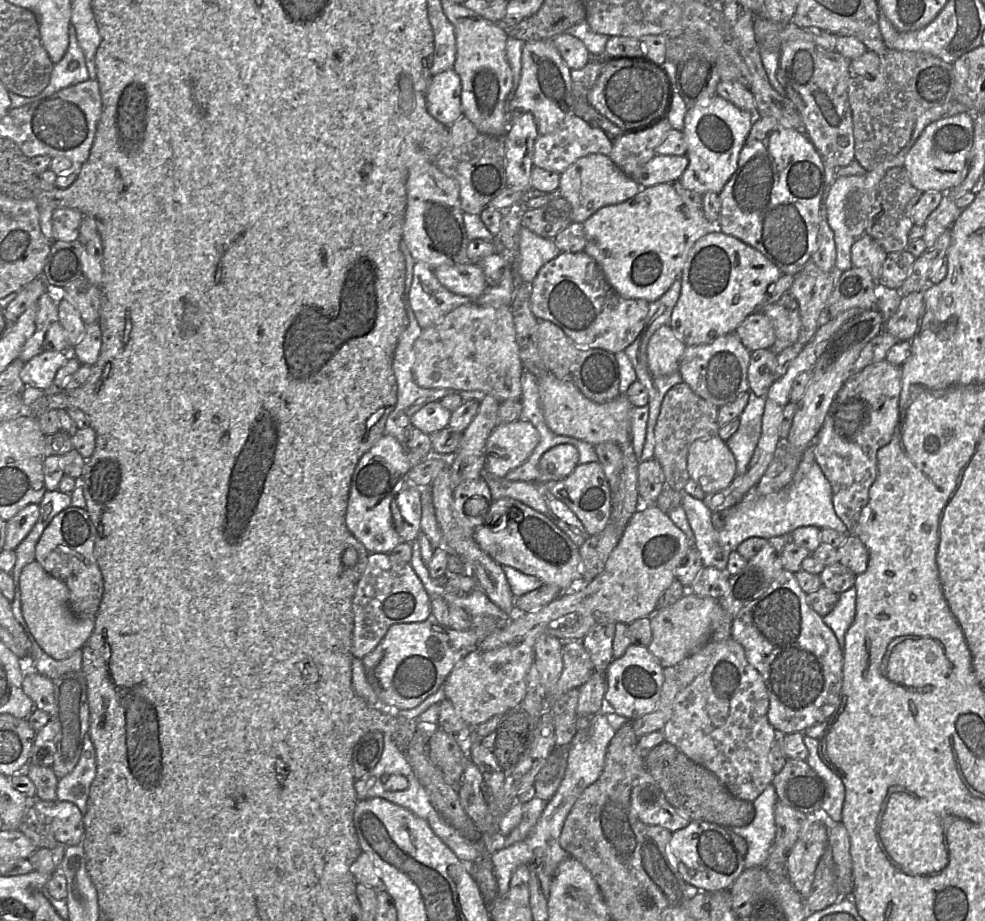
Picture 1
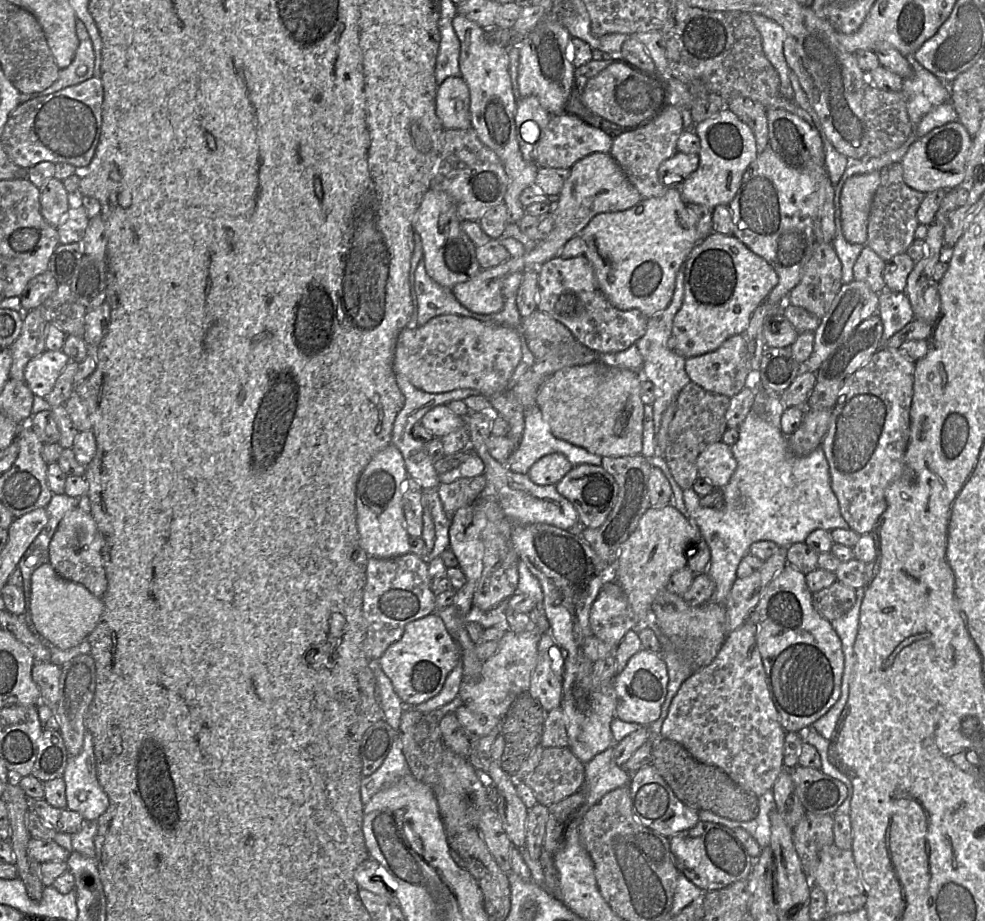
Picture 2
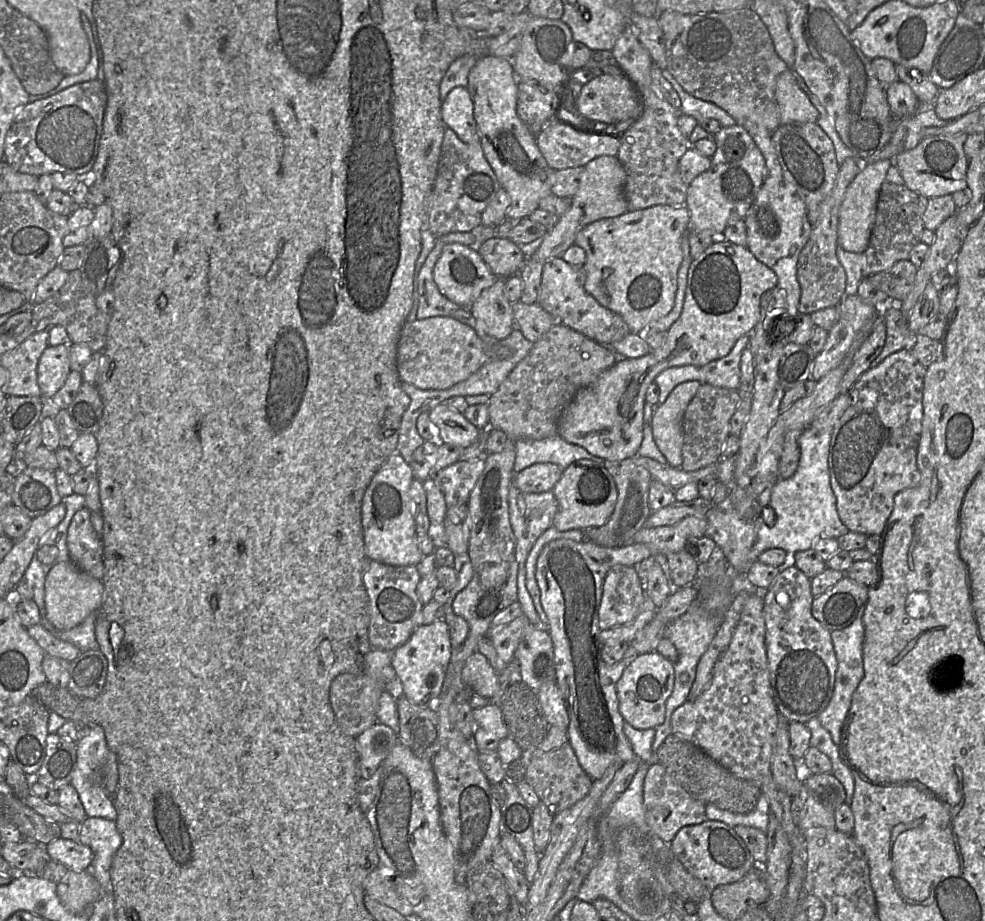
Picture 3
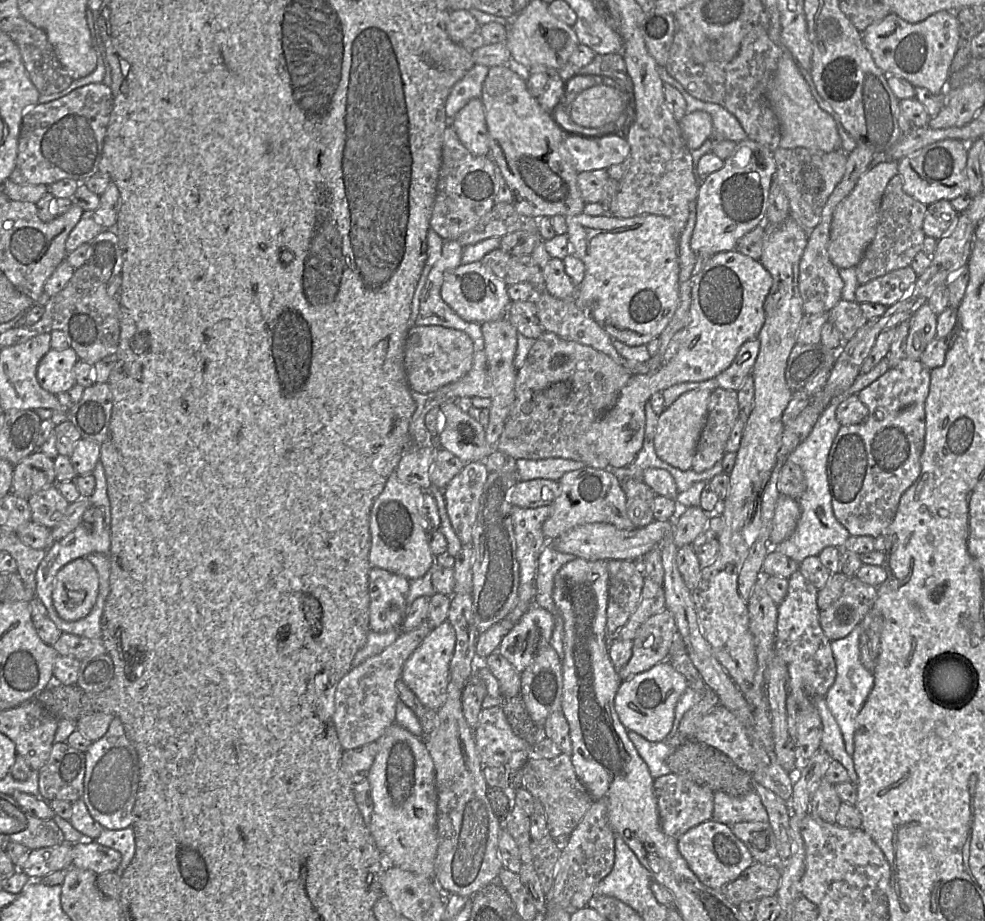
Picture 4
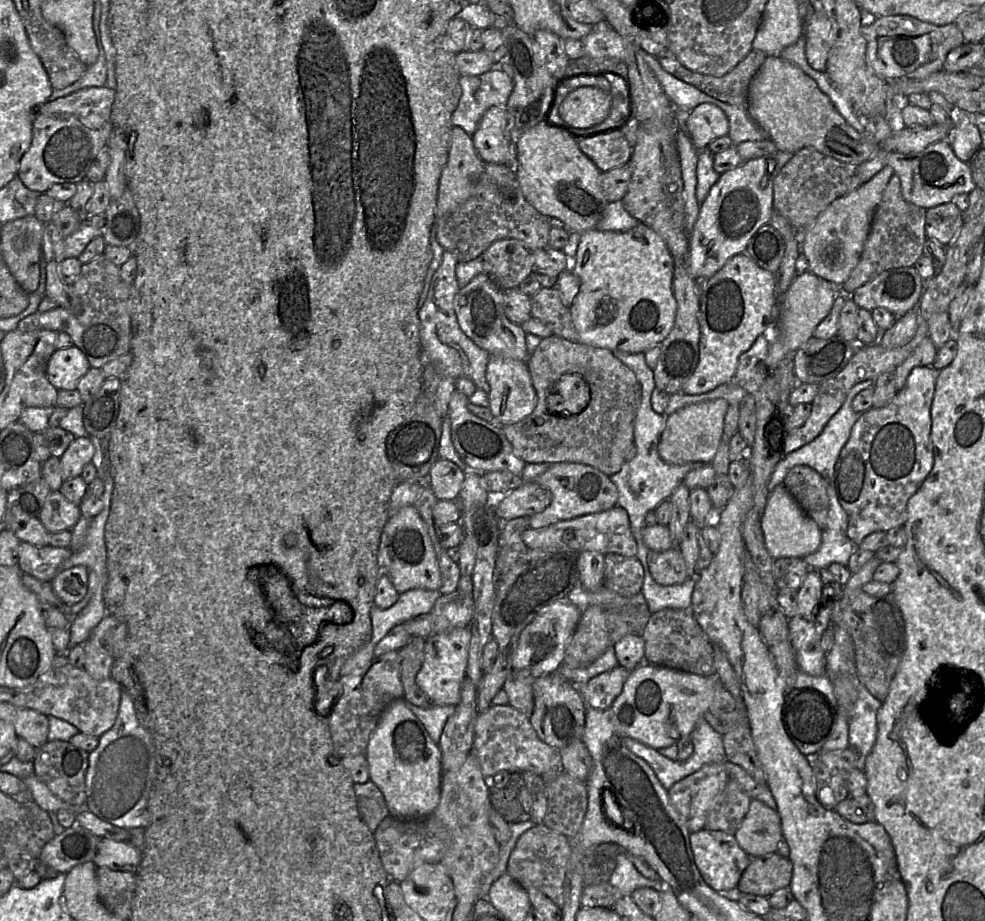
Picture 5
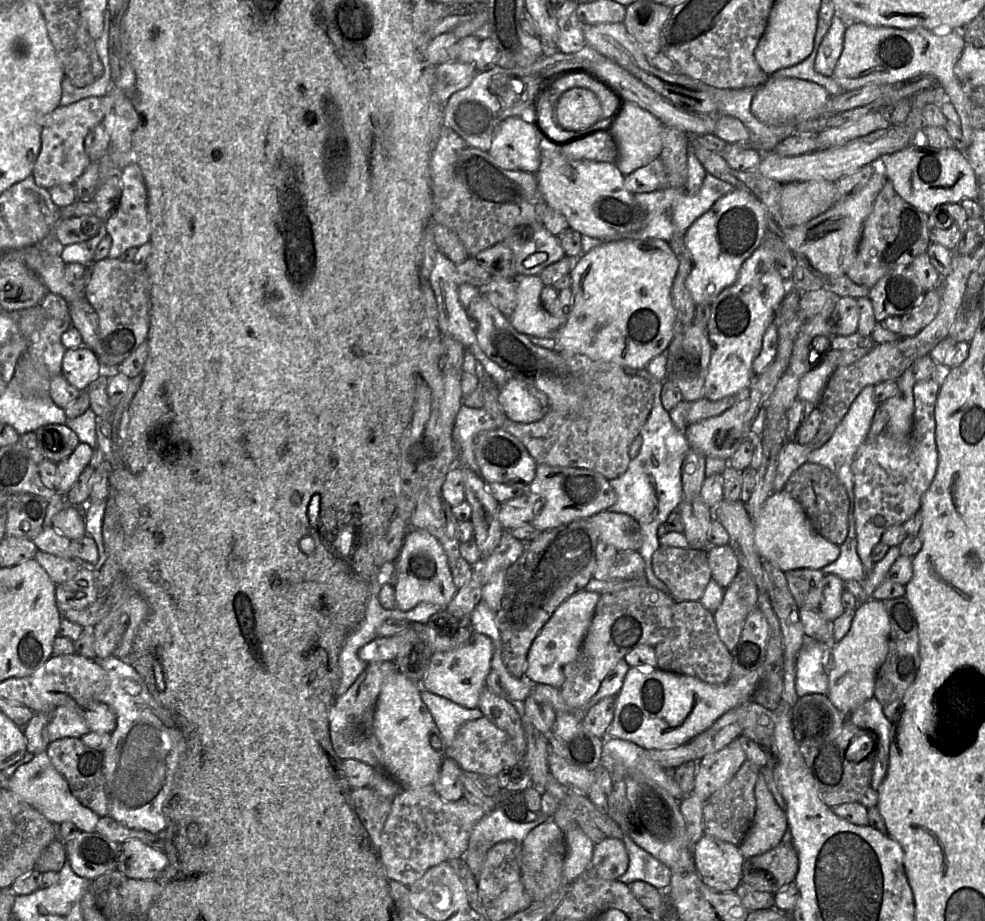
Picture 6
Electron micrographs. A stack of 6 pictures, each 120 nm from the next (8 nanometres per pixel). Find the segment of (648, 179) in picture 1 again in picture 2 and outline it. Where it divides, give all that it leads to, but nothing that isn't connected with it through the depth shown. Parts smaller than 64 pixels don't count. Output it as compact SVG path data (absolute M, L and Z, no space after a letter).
M677 152L663 161L658 168L660 182L666 187L679 187L698 168L697 154Z

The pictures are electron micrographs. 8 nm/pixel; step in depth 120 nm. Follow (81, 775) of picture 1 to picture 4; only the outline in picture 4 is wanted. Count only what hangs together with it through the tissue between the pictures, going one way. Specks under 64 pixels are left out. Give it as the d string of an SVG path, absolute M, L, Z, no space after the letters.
M114 717L107 732L93 741L84 754L86 768L82 800L89 813L104 828L116 830L131 827L133 807L142 781L142 765L121 720Z

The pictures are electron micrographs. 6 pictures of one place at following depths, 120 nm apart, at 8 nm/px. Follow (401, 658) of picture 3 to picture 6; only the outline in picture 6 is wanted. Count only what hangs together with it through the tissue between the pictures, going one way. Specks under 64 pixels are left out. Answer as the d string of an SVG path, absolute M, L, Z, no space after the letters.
M474 631L464 646L456 650L432 654L421 686L425 690L465 708L478 708L481 692L487 687L487 676L492 669L493 653L492 640L484 634Z

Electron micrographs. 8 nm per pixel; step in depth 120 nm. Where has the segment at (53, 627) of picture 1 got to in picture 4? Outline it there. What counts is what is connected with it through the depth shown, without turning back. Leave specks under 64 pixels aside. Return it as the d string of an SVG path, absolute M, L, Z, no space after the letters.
M86 558L75 559L62 567L54 579L53 606L63 620L79 620L93 608L98 589L94 566Z

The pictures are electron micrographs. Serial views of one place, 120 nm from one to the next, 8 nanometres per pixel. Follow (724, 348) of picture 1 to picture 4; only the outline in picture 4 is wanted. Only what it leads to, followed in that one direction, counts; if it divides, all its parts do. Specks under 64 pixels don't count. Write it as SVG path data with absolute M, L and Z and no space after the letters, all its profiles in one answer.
M757 339L743 343L731 365L715 377L719 388L738 392L747 376L752 375L759 350Z

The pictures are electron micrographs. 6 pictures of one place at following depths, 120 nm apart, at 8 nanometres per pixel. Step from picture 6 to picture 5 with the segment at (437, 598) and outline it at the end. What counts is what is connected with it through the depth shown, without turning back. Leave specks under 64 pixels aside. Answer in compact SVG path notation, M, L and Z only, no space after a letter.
M414 505L402 507L389 517L381 536L378 563L381 573L388 576L400 594L411 589L441 588L438 555L426 524Z

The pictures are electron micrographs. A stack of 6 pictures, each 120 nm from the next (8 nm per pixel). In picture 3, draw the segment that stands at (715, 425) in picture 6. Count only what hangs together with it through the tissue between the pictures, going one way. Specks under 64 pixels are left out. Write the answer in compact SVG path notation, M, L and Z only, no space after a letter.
M699 381L682 383L674 388L662 405L655 407L652 417L653 438L672 468L682 465L683 417L700 385Z

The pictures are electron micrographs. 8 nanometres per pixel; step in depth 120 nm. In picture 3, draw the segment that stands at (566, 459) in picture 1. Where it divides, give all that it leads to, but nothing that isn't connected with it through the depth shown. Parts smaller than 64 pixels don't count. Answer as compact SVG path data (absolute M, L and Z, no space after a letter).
M536 463L515 474L514 484L525 493L552 491L563 471L557 464Z

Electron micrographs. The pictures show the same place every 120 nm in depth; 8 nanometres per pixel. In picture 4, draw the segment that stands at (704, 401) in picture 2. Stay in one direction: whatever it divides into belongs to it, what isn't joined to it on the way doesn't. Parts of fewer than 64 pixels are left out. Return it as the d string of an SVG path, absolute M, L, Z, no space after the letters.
M717 388L710 393L708 413L691 469L703 472L721 463L730 433L740 415L736 391Z

